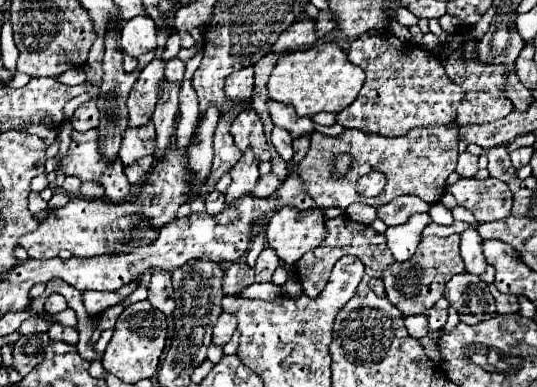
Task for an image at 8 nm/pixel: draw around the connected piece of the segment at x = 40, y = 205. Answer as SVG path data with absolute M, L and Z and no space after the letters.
M30 192L30 196L28 196L28 210L30 210L32 214L38 214L38 212L48 210L48 204L46 204L46 202L40 198L40 194Z

